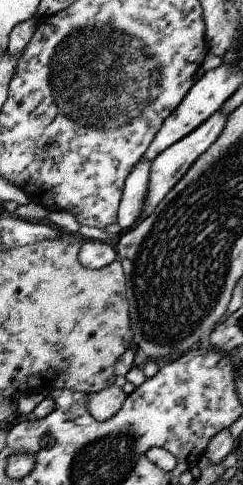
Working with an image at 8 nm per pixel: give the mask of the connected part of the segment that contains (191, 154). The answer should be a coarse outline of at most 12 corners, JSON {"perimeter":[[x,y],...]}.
{"perimeter":[[227,116],[205,123],[150,162],[146,218],[219,137]]}

